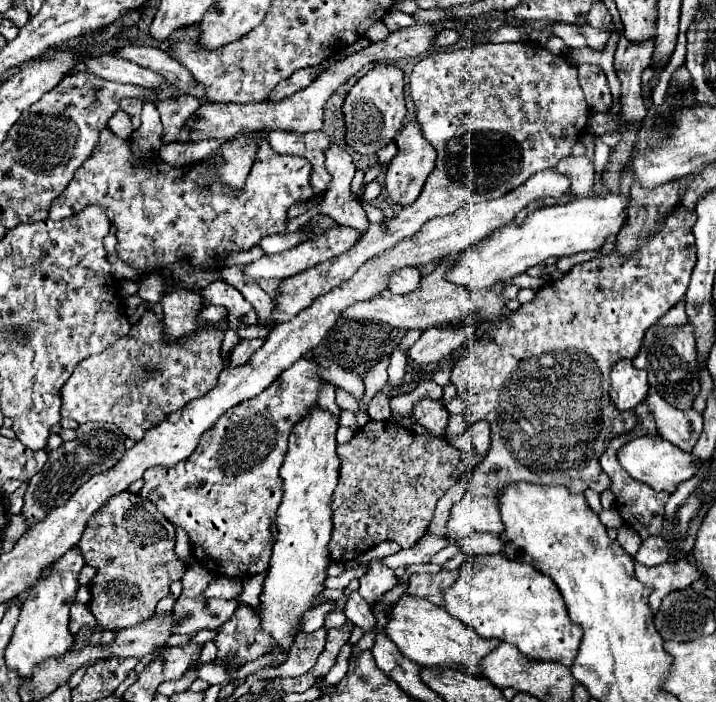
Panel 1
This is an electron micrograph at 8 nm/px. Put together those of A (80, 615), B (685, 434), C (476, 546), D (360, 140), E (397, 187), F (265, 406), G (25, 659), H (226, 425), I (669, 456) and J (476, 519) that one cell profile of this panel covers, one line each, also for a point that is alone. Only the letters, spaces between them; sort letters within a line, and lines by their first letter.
A
B
C
D
E
F H
G
I
J

